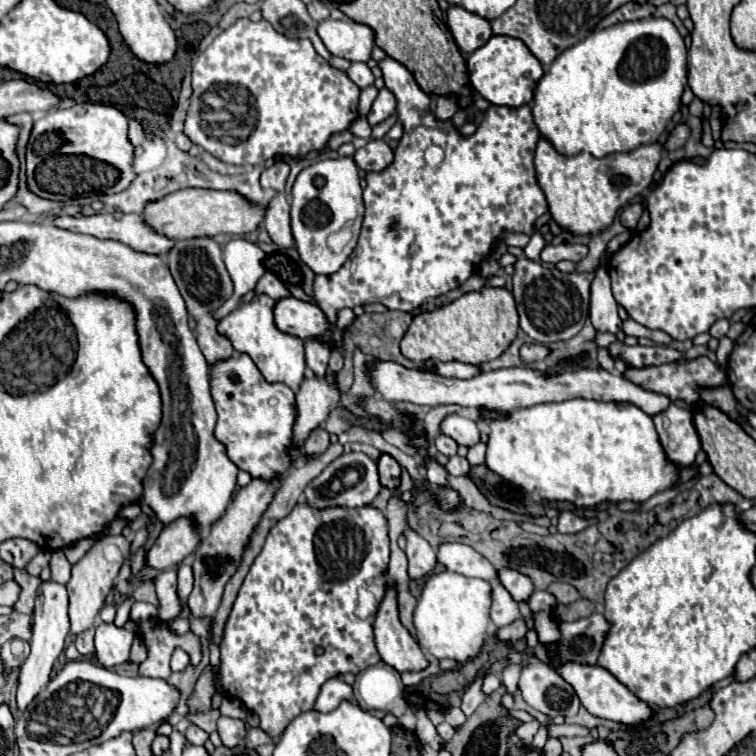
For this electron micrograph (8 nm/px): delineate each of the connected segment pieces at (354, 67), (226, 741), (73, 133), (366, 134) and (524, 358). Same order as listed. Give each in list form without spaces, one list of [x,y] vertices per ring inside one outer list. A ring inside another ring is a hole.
[[[352,63],[346,73],[360,89],[364,89],[364,87],[374,83],[374,75],[372,75],[372,71],[370,71],[370,67],[366,63]]]
[[[220,717],[218,719],[218,735],[220,735],[224,747],[240,745],[244,741],[244,737],[246,737],[244,721],[232,719],[232,717]]]
[[[78,103],[78,105],[72,105],[70,109],[48,111],[46,115],[42,115],[34,121],[30,142],[46,131],[56,131],[62,139],[62,145],[56,149],[56,153],[90,155],[92,159],[102,159],[104,163],[110,163],[112,167],[116,167],[120,173],[120,179],[114,185],[114,193],[125,190],[132,183],[132,179],[134,179],[134,171],[132,171],[134,147],[130,145],[130,141],[126,137],[128,135],[128,117],[122,111],[118,111],[116,107],[110,107],[104,103]]]
[[[361,116],[351,126],[351,132],[357,137],[370,138],[372,127],[368,124],[366,117]]]
[[[540,343],[524,344],[522,345],[522,349],[520,349],[520,361],[524,365],[534,363],[534,361],[540,361],[546,355],[548,355],[548,349],[544,345],[540,345]]]

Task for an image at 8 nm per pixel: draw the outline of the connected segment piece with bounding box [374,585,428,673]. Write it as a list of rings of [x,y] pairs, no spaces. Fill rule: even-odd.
[[[394,585],[386,587],[386,595],[378,607],[374,621],[374,641],[384,663],[396,671],[420,671],[428,665],[420,645],[410,637],[398,619],[398,597]]]

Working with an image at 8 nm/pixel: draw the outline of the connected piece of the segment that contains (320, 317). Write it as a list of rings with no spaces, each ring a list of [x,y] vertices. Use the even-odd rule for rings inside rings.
[[[294,297],[278,299],[274,305],[274,321],[276,327],[288,335],[300,339],[320,337],[324,341],[330,341],[332,329],[316,303],[300,301]]]

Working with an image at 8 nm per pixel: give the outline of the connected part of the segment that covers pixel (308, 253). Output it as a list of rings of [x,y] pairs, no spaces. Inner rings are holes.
[[[352,157],[324,159],[302,169],[292,187],[290,217],[292,217],[292,235],[300,259],[318,275],[336,273],[354,251],[362,227],[362,217],[364,217],[362,187],[360,187],[358,167],[354,159]],[[348,223],[352,225],[352,239],[342,249],[342,253],[334,253],[328,247],[328,235],[344,229]]]

